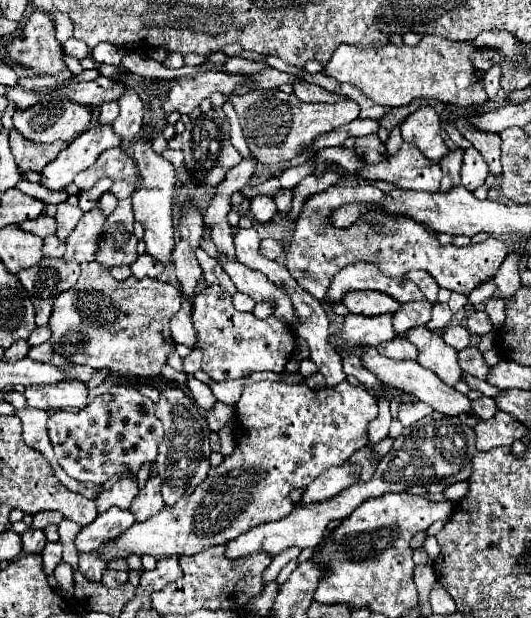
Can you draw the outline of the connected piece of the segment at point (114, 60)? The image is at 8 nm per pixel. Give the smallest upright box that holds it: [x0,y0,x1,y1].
[91,43,123,65]

